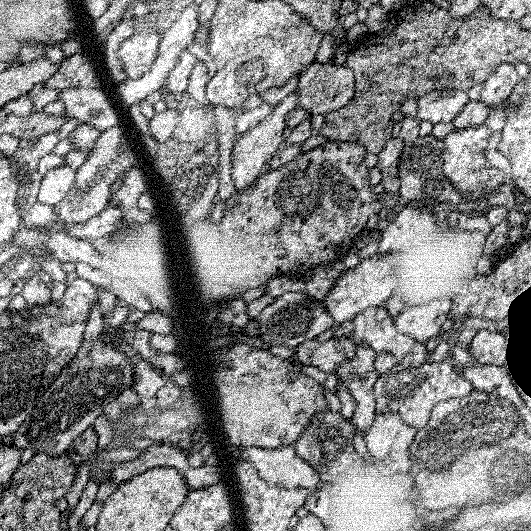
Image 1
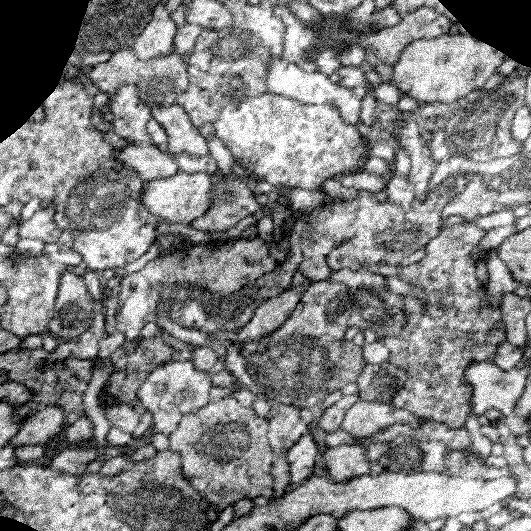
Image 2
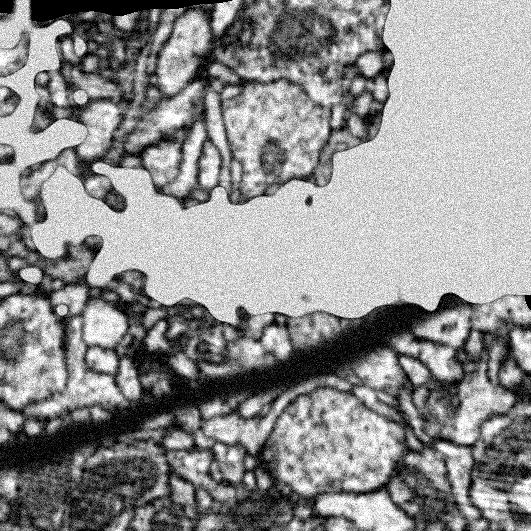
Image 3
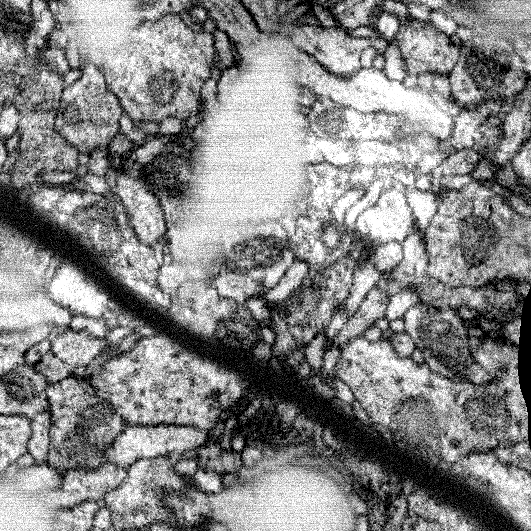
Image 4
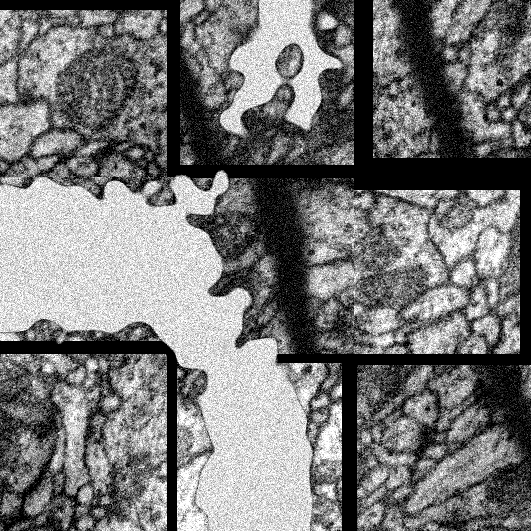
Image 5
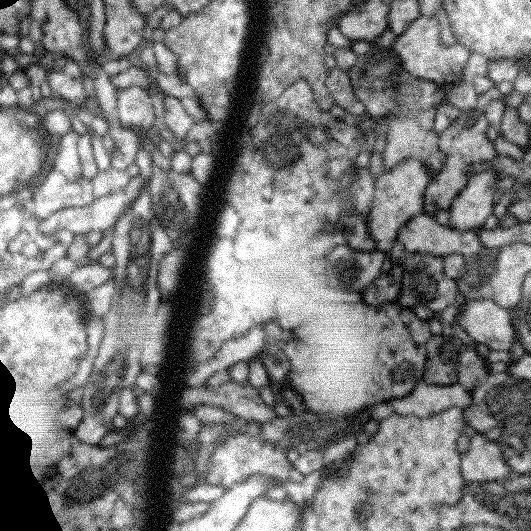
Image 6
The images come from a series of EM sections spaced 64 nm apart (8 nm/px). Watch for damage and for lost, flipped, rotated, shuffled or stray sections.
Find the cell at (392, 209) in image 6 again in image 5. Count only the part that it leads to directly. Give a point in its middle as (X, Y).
(10, 135)

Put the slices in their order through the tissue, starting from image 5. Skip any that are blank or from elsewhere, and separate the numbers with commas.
5, 2, 4, 3, 1, 6

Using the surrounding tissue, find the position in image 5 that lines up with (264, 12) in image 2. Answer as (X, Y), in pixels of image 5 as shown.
(397, 330)

